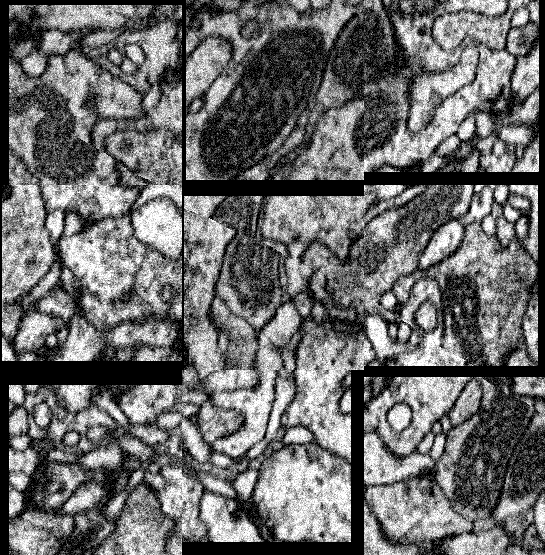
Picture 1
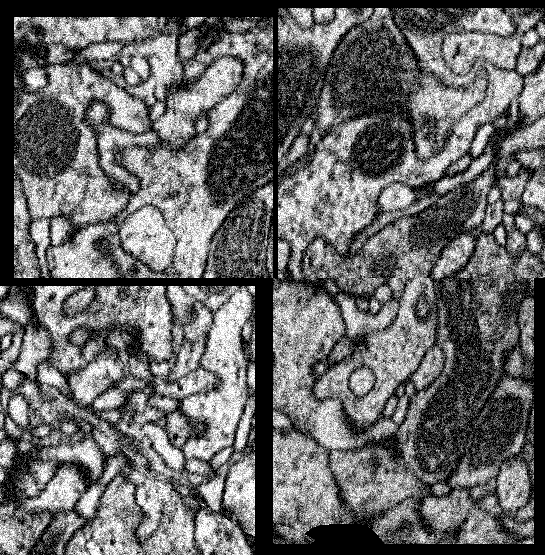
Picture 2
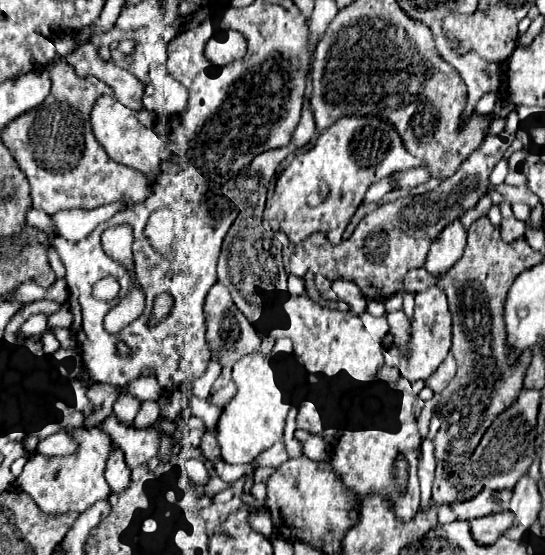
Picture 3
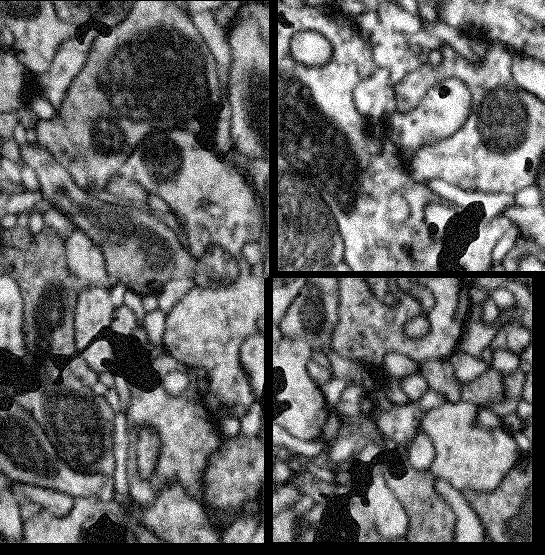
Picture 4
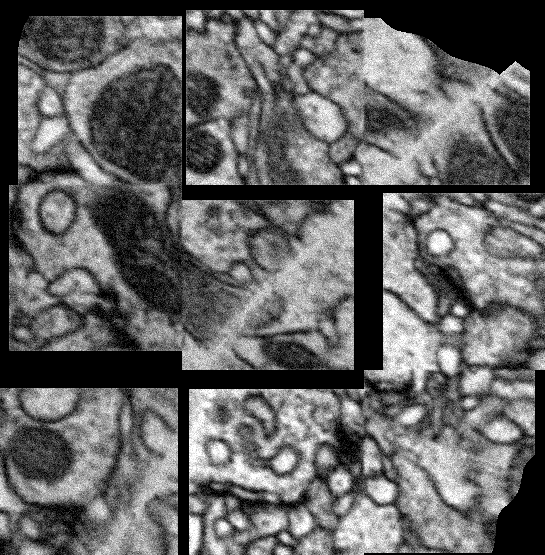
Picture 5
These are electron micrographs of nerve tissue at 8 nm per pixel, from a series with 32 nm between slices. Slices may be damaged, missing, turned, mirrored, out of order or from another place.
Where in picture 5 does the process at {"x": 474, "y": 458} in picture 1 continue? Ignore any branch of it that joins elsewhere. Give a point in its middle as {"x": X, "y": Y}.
{"x": 475, "y": 180}

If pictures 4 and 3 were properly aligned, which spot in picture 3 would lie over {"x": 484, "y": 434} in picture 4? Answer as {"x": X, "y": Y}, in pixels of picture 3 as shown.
{"x": 56, "y": 457}

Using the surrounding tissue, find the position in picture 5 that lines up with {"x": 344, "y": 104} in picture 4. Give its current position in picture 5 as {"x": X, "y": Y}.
{"x": 96, "y": 265}

